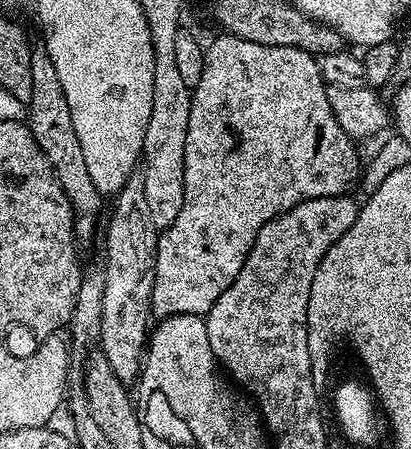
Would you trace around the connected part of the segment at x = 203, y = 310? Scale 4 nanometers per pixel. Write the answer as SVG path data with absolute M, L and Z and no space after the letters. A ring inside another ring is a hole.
M220 35L205 49L203 75L199 83L191 91L191 115L187 119L187 143L183 155L183 207L179 215L171 223L171 227L160 230L157 239L157 262L155 263L155 280L152 300L152 312L158 313L158 318L174 317L175 315L195 315L200 317L208 313L209 308L235 283L235 275L243 267L259 231L269 221L274 221L281 213L298 205L307 199L320 197L339 197L350 192L359 177L357 167L357 149L354 138L345 134L343 127L339 127L335 114L331 112L331 103L327 103L326 84L321 77L321 66L314 54L296 49L295 47L279 47L278 45L264 45L251 43L232 35Z

